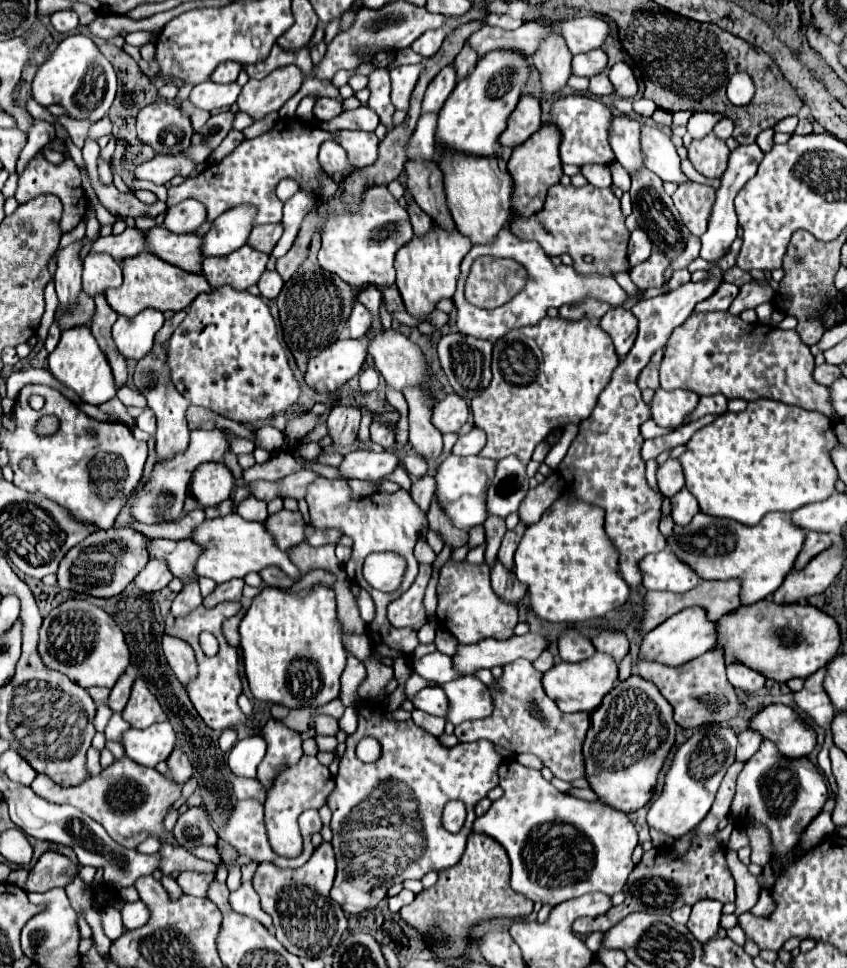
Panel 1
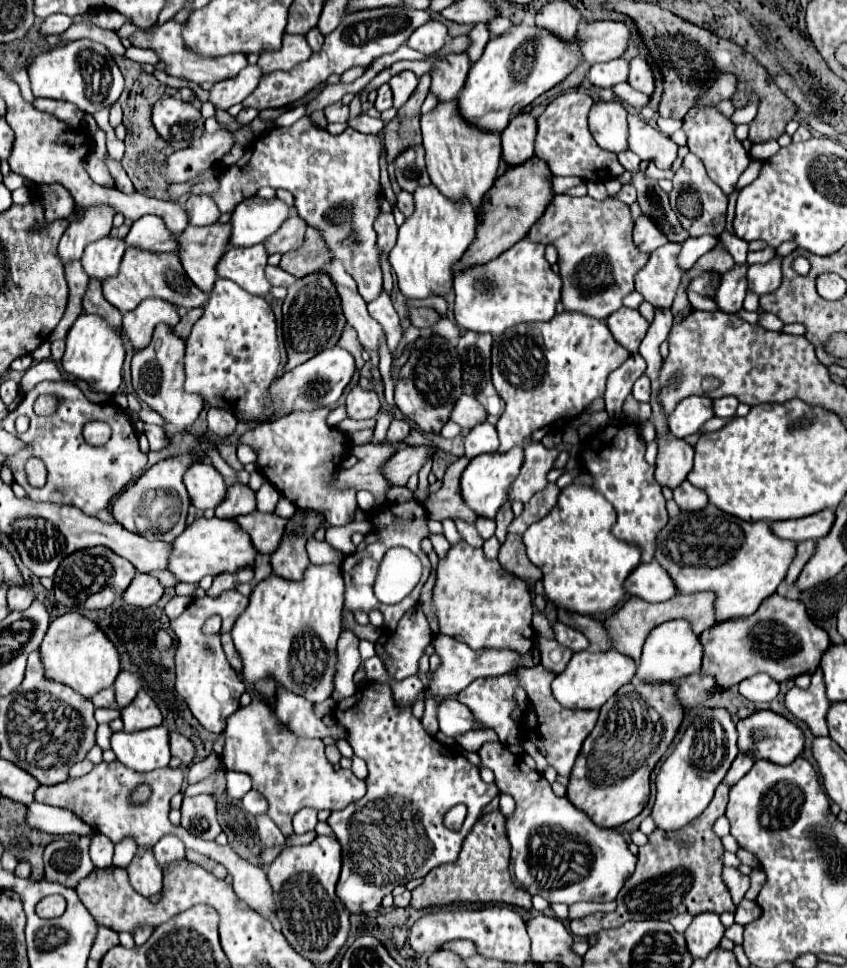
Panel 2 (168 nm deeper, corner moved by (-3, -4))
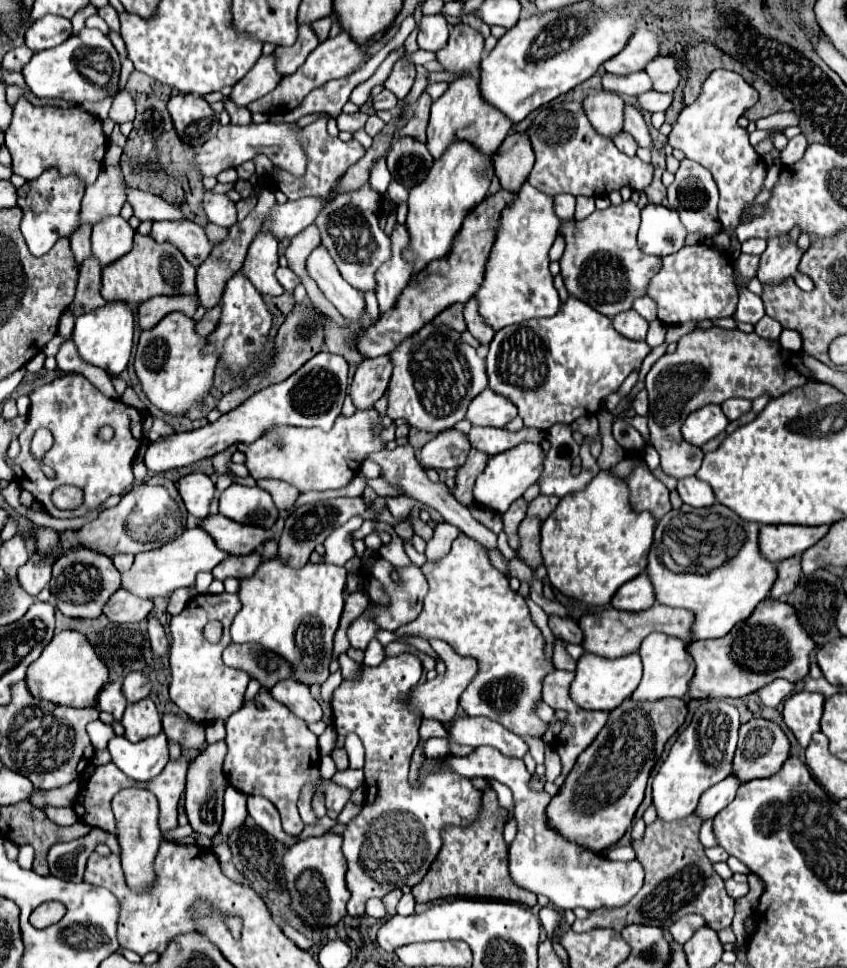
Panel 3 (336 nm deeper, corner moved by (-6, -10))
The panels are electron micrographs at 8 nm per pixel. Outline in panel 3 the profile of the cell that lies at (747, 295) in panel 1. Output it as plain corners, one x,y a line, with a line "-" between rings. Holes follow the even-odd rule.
788,234
774,236
768,240
768,248
762,254
758,278
762,284
778,284
788,276
794,276
798,270
798,262
802,258
802,250
796,242
790,240

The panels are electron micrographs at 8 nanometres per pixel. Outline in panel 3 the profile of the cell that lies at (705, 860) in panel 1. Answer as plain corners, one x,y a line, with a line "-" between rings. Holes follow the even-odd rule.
686,816
684,820
664,822
656,818
646,826
640,840
632,840
636,860
642,864
646,878
640,892
620,908
592,910
586,920
576,920
572,928
576,932
588,932
592,928
612,928
620,932
628,924
648,924
670,928
670,924
684,914
700,914
712,930
722,930
732,924
734,900
724,890
724,880
714,872
712,862
704,854
704,846
698,840
702,820
698,816

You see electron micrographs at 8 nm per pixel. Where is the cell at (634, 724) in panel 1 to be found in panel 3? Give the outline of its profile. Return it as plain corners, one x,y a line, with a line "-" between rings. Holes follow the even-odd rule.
630,698
624,700
624,704
620,704
620,708
614,708
610,712
606,726
598,732
598,736
594,738
590,748
578,756
578,762
572,768
572,772
568,774
564,786
550,800
550,804
546,808
548,824
552,824
552,828
556,832
560,832
560,836
564,836
566,840
572,840
574,844
582,844
584,848
588,848
596,854
610,848
612,844
616,844
624,836
624,832
630,828
632,818
644,798
646,780
650,776
650,770
654,768
656,760
660,758
668,738
684,724
686,714
688,714
686,702
676,700
676,698
658,700
652,704
650,702
634,702

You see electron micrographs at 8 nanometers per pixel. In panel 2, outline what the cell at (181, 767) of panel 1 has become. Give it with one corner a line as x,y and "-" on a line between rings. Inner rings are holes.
173,732
171,734
171,756
177,756
183,764
183,768
189,768
193,762
193,756
195,756
195,748
185,736

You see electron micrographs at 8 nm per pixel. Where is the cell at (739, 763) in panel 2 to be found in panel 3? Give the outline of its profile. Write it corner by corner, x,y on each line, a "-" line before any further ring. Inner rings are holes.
728,776
720,784
708,788
708,792
704,792
704,796
700,798
700,808
696,808
696,814
702,816
704,822
714,818
724,806
728,806
728,802
734,800
738,786
740,786
738,778
736,776

